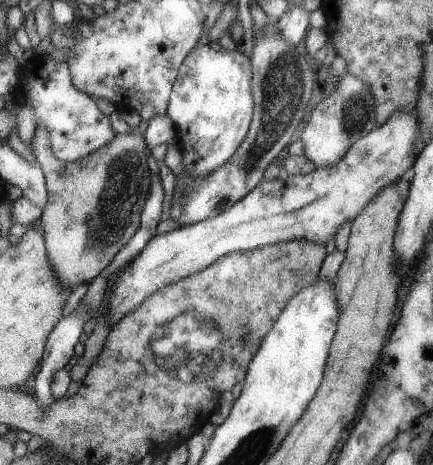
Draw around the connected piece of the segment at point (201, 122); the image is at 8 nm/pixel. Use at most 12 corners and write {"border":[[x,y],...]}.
{"border":[[195,47],[167,115],[188,176],[235,155],[255,108],[251,58]]}

